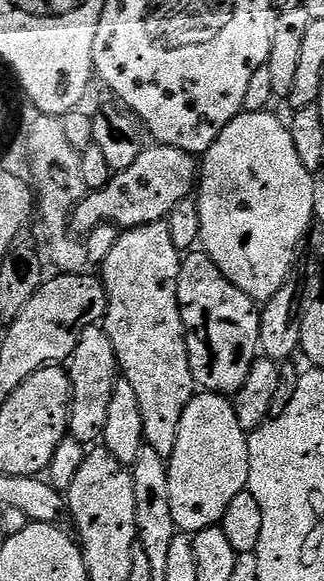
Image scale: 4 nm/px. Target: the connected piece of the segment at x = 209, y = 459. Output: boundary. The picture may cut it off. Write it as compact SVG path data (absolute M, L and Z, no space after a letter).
M209 391L195 392L184 407L180 435L168 458L168 503L172 506L175 530L191 535L215 528L221 522L228 503L247 492L248 433L242 428L229 396Z

